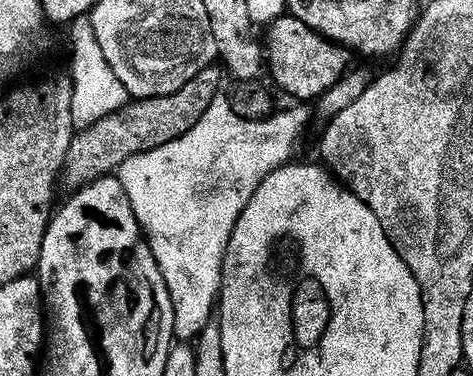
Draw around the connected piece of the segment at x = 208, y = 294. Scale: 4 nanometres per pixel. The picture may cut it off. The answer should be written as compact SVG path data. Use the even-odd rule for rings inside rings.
M221 94L215 99L213 106L209 106L209 110L205 110L203 117L184 136L160 148L150 148L145 154L137 154L133 158L126 160L119 168L117 175L120 182L125 186L125 194L129 194L129 202L133 206L133 214L137 218L144 236L147 237L147 243L151 246L151 253L155 255L157 266L165 278L165 286L169 286L169 294L173 298L173 310L175 311L175 335L180 341L198 341L199 336L205 330L205 326L212 323L213 313L216 311L219 298L219 283L223 280L223 259L225 258L225 250L227 249L229 238L233 234L233 230L237 226L245 206L249 206L253 194L261 186L263 179L269 173L276 172L277 169L282 168L283 165L292 163L294 156L291 155L294 154L295 147L299 144L299 139L306 134L307 127L311 124L311 112L307 109L310 107L291 107L295 108L289 109L288 112L276 111L274 114L264 116L258 120L246 120L236 114L231 108L230 99Z

